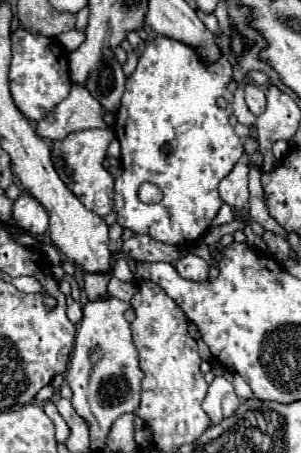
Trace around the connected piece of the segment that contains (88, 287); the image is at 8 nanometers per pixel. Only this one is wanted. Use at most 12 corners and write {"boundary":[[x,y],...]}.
{"boundary":[[83,271],[85,293],[89,299],[107,295],[107,273]]}

